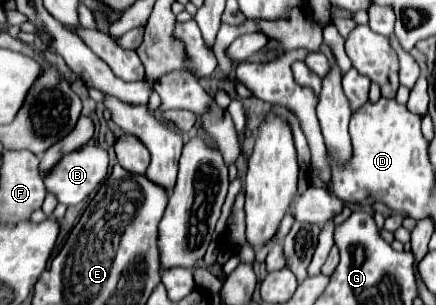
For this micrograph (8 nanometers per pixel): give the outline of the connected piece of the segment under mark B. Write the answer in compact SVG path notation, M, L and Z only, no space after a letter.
M84 145L64 155L64 159L60 159L60 163L56 163L52 171L48 171L48 175L44 177L44 185L48 187L48 193L52 193L58 199L58 203L68 207L68 205L78 205L92 191L96 191L106 179L106 175L108 175L108 153L98 145Z

